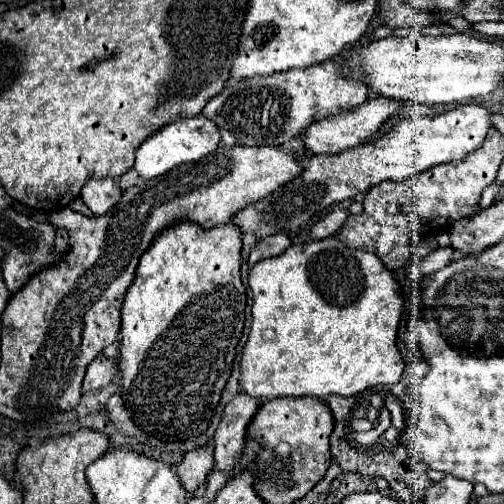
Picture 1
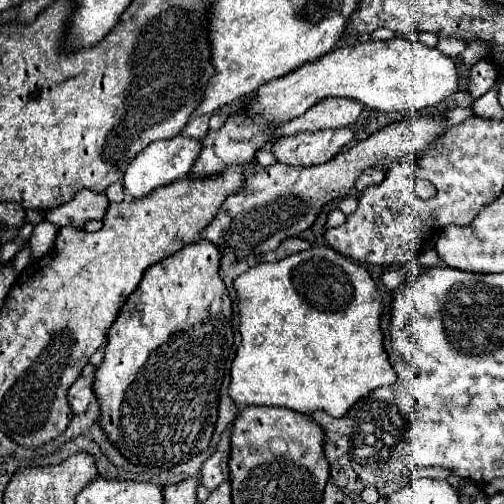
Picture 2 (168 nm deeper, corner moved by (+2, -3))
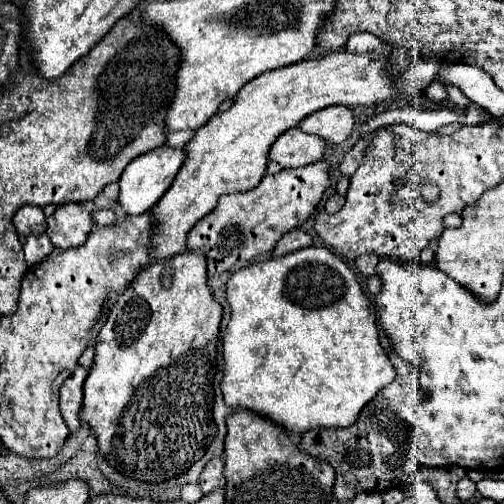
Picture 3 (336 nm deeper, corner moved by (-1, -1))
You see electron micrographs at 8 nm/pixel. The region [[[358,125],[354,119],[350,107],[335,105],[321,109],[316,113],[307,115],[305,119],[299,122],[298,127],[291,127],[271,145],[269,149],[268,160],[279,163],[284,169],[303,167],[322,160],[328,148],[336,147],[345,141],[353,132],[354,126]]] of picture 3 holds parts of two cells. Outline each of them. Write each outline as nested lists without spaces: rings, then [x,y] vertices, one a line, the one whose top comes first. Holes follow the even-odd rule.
[[[335,105],[307,115],[299,122],[303,133],[310,133],[327,142],[328,148],[336,147],[345,141],[358,125],[350,107]]]
[[[291,127],[271,145],[268,160],[279,163],[284,169],[303,167],[322,160],[328,150],[322,137],[303,133],[299,127]]]

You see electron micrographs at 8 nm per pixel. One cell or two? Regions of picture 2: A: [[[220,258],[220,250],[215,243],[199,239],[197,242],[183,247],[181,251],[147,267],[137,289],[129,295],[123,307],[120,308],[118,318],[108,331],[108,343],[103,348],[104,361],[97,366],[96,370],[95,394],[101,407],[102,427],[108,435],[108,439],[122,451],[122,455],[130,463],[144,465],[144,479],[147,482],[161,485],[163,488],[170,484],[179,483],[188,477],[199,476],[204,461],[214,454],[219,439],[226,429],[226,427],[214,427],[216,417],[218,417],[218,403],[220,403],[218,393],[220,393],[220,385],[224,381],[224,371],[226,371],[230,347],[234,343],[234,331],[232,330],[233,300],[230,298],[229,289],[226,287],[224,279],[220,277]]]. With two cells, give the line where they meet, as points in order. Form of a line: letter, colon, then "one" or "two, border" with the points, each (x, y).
A: one

